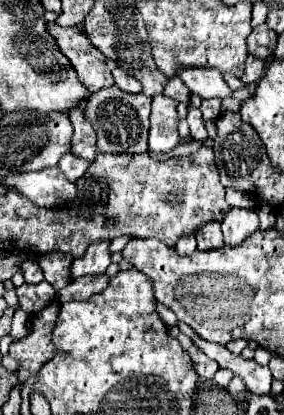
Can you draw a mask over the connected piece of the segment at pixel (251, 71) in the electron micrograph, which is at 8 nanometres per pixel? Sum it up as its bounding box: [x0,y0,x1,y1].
[240,54,264,84]

